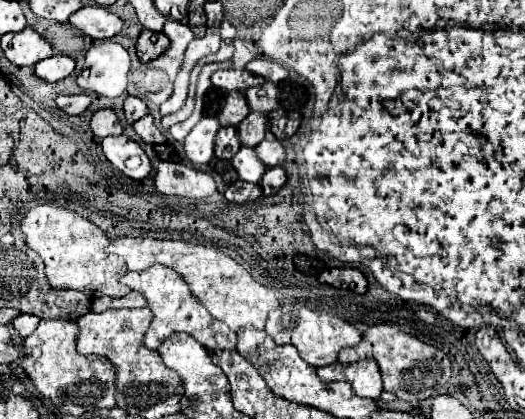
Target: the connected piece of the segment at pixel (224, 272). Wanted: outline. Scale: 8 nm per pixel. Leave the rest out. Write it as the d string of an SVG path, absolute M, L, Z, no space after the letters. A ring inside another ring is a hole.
M134 239L128 245L128 269L142 271L154 263L162 263L178 271L188 283L192 293L200 299L200 303L214 315L216 319L224 321L232 331L240 331L246 325L256 329L264 329L268 313L280 305L280 295L274 289L258 283L234 257L226 255L224 251L202 245L202 243L188 243L188 241L168 241L168 239ZM132 257L132 269L130 269Z

